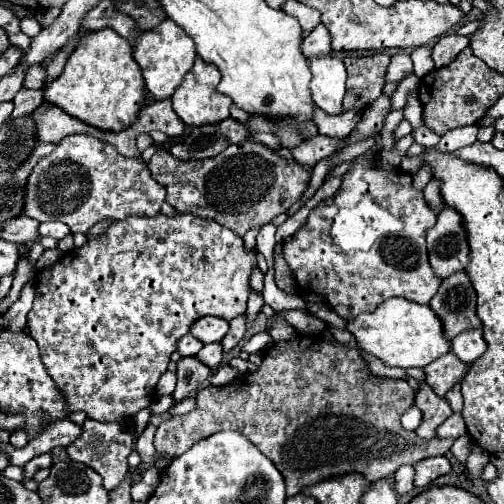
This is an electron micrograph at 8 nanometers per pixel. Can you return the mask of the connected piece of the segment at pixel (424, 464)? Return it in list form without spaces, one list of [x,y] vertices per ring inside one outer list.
[[[434,456],[434,458],[424,458],[420,462],[414,464],[416,476],[414,476],[414,486],[424,488],[428,486],[432,480],[436,480],[442,474],[450,472],[450,462],[446,456]]]

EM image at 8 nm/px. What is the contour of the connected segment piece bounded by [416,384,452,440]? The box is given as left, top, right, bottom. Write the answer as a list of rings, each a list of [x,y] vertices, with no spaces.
[[[420,384],[420,392],[416,396],[416,406],[422,410],[424,418],[416,434],[420,438],[432,440],[436,438],[436,428],[452,414],[450,404],[446,398],[440,398],[434,394],[434,390],[428,384]]]

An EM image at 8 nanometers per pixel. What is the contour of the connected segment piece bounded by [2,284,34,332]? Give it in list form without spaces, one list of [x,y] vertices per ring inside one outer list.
[[[26,284],[22,294],[20,294],[20,300],[14,302],[8,308],[8,312],[2,316],[4,318],[4,328],[10,330],[10,332],[24,332],[24,328],[26,328],[26,314],[30,312],[32,302],[34,302],[34,286]]]

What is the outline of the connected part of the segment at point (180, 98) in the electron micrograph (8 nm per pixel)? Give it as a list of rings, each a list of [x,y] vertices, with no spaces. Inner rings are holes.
[[[196,58],[194,68],[188,72],[186,80],[180,84],[180,88],[176,88],[174,96],[172,96],[172,104],[174,104],[174,112],[180,116],[180,120],[188,126],[206,126],[206,124],[218,124],[222,120],[226,120],[230,116],[230,98],[228,96],[220,96],[216,92],[216,86],[220,82],[220,70],[216,66],[204,64],[202,58]]]

